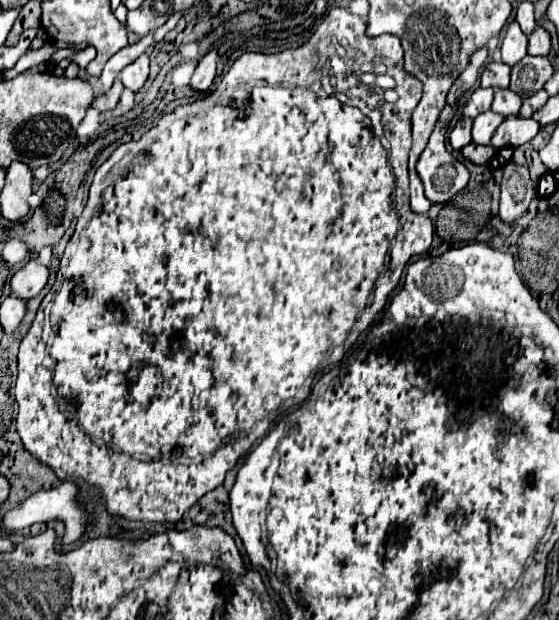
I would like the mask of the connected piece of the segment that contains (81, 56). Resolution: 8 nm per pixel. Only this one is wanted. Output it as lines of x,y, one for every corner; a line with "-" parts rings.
92,46
81,51
75,51
74,48
59,49
53,54
53,60
59,62
59,60
63,60
65,56
71,56
72,62
78,64
81,69
85,69
86,66
96,57
96,54
96,49

